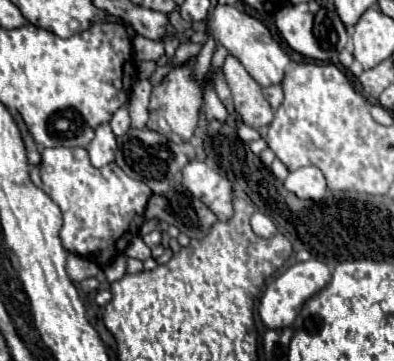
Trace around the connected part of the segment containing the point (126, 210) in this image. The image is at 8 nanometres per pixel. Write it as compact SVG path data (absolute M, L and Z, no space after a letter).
M46 148L38 166L42 190L60 206L64 226L60 230L62 246L78 256L92 256L98 266L106 266L114 256L122 254L130 240L138 236L144 224L144 208L152 190L126 176L114 162L104 168L90 164L84 148Z

